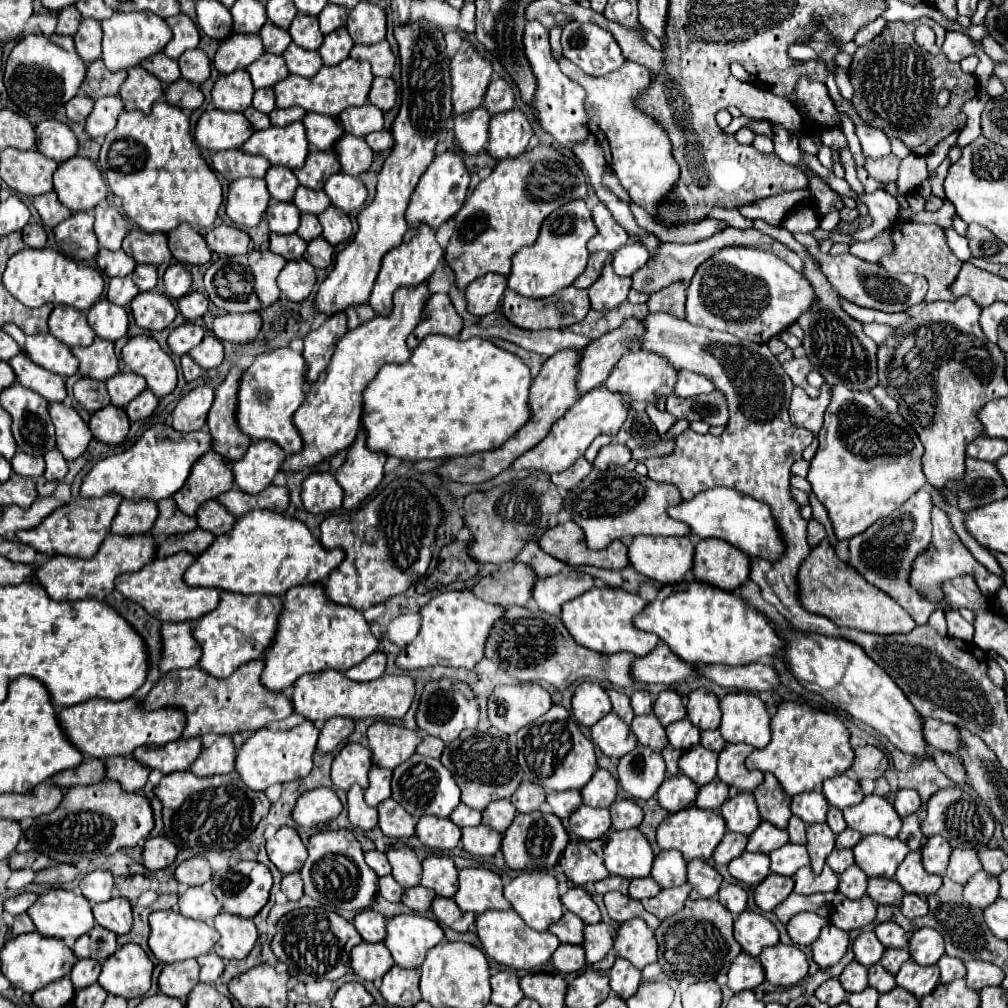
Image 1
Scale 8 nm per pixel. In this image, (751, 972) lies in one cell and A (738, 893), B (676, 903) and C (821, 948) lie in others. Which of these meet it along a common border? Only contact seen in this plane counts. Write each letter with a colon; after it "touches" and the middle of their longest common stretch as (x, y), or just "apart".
A: apart
B: apart
C: apart

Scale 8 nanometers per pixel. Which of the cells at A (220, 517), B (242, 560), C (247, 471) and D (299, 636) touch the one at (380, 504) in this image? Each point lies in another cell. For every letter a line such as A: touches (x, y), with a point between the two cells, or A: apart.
A: apart
B: touches (331, 549)
C: apart
D: touches (338, 604)

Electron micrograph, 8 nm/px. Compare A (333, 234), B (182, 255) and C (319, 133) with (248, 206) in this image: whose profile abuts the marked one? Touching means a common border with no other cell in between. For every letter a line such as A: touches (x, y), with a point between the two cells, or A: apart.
A: apart
B: apart
C: apart

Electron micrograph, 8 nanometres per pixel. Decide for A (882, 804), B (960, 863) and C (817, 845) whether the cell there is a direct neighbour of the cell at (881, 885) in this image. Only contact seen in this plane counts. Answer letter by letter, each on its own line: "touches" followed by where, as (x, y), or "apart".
A: apart
B: apart
C: apart

